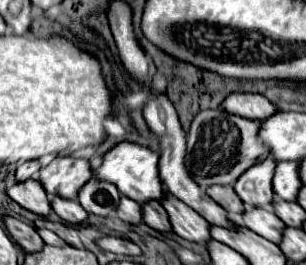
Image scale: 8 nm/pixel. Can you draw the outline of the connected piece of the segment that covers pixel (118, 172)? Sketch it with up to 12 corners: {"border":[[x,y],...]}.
{"border":[[119,142],[93,176],[143,204],[163,196],[157,152]]}

